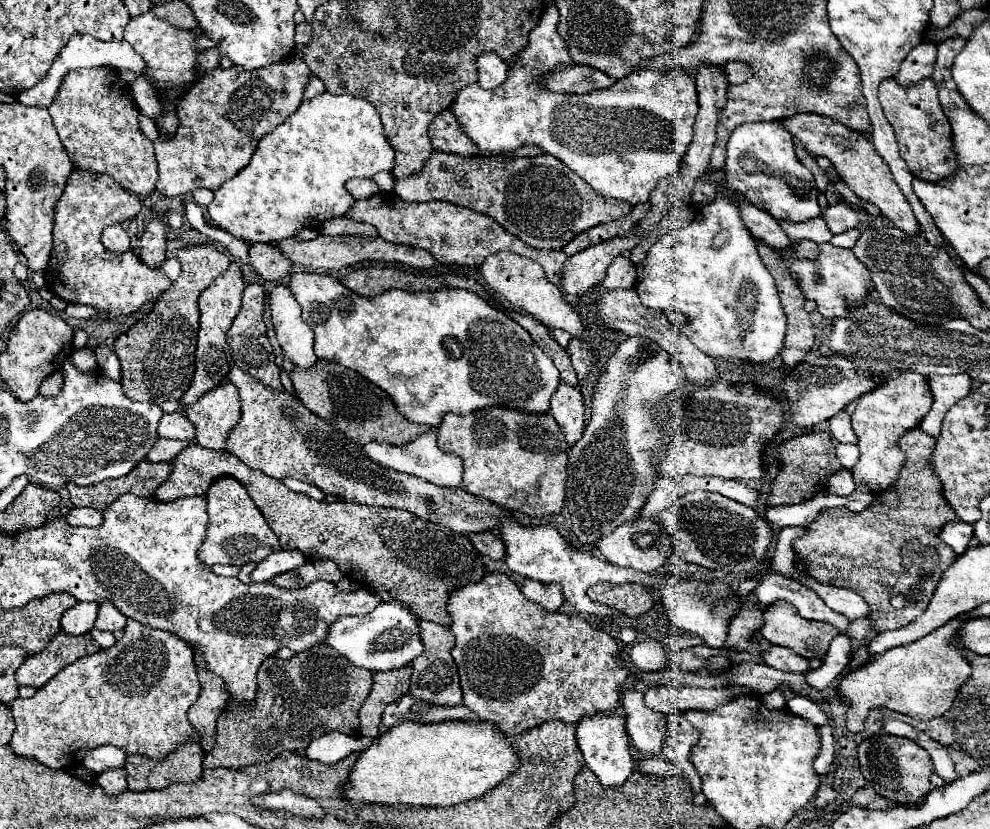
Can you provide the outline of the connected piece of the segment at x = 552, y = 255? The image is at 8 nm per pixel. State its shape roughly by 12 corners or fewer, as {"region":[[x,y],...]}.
{"region":[[395,193],[359,199],[347,217],[441,265],[479,267],[511,251],[559,285],[563,251],[523,245],[491,217]]}

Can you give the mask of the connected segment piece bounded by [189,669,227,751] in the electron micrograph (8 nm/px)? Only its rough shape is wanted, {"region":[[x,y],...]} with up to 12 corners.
{"region":[[197,671],[201,693],[189,709],[203,751],[215,745],[215,721],[227,703],[223,681]]}

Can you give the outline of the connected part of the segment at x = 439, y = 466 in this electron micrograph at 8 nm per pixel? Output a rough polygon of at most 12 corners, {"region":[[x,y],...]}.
{"region":[[435,432],[403,447],[369,443],[389,469],[461,489],[463,463],[438,448]]}

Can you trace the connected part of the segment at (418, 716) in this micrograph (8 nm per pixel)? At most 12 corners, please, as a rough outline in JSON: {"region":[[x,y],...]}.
{"region":[[407,693],[385,707],[381,723],[481,721],[465,705],[431,705]]}

